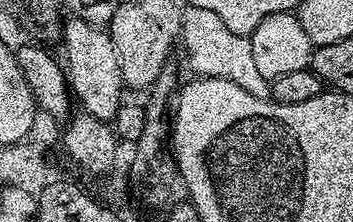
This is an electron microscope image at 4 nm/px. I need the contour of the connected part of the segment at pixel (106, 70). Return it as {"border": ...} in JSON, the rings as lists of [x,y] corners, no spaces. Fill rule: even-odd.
{"border":[[[69,16],[67,20],[64,25],[62,65],[66,70],[71,96],[80,100],[80,105],[84,108],[81,110],[87,116],[110,123],[126,97],[126,86],[120,74],[112,38],[101,26],[91,25],[74,16]]]}

